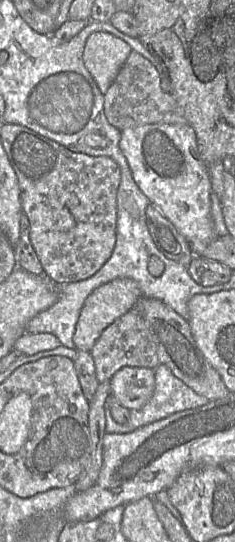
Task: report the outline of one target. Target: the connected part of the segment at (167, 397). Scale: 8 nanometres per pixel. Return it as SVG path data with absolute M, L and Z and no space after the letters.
M159 364L155 369L155 389L151 399L140 409L130 410L130 419L125 424L118 424L112 417L110 398L105 403L105 430L106 433L129 433L140 427L167 418L172 414L184 410L197 408L208 404L209 399L192 390L184 382L178 379L165 365Z

